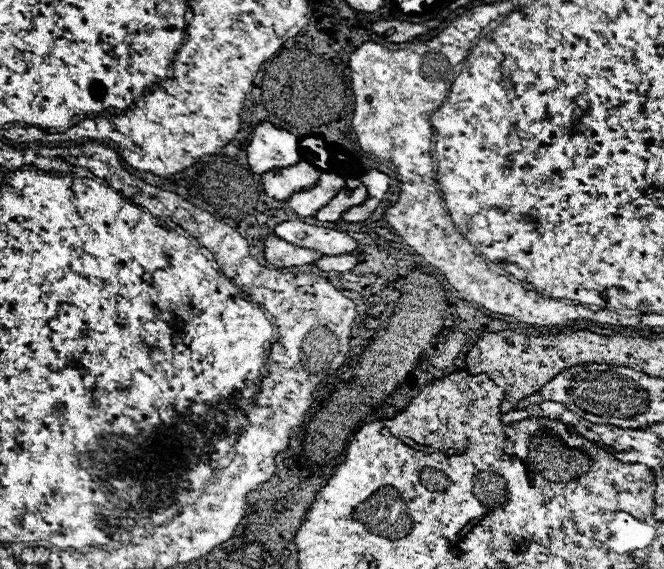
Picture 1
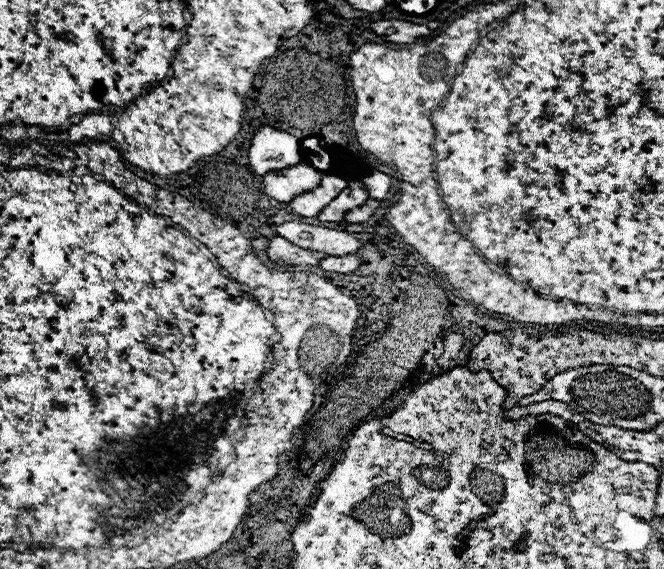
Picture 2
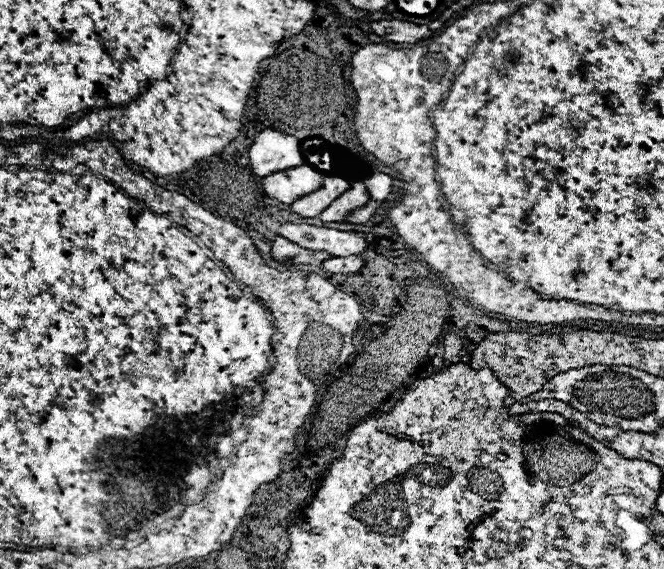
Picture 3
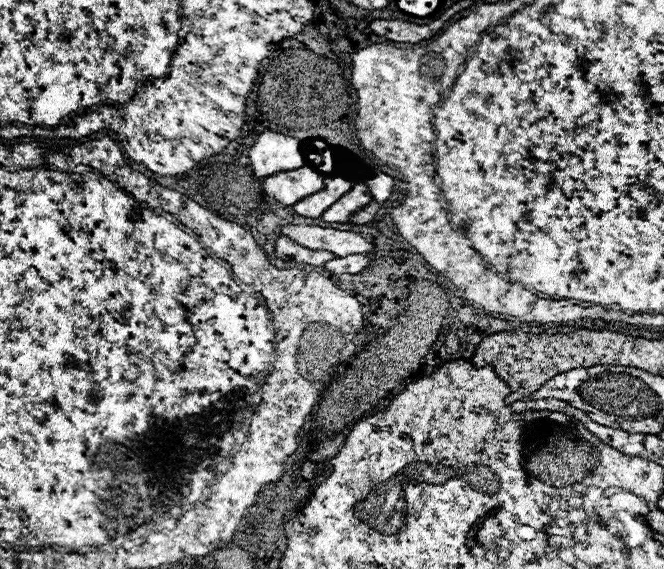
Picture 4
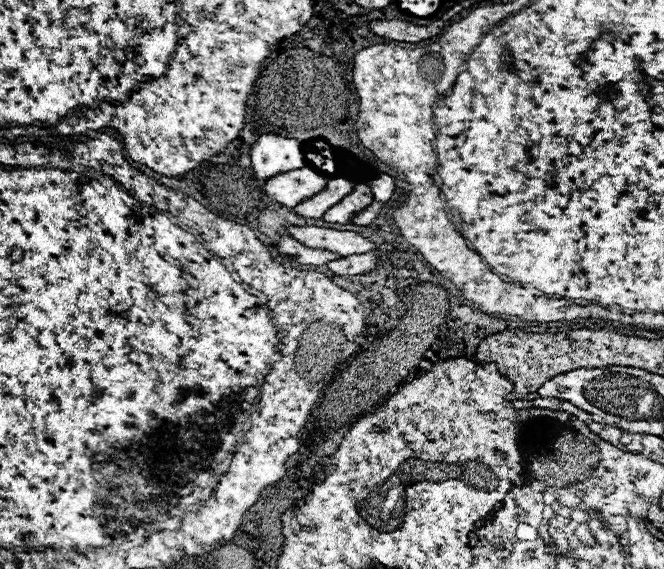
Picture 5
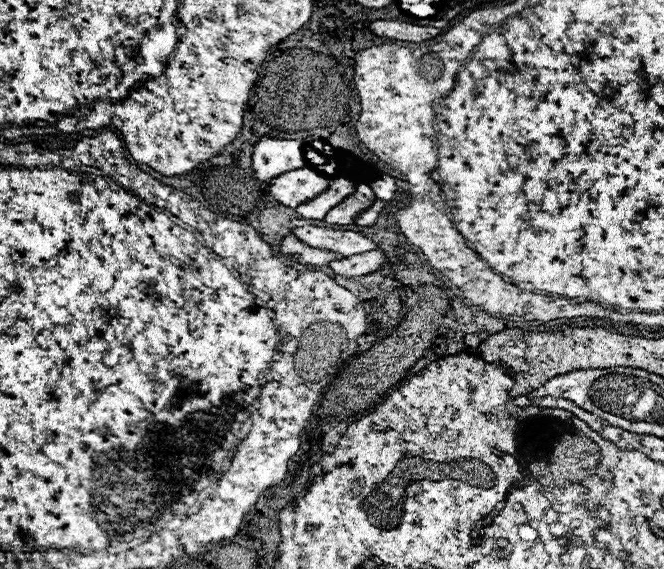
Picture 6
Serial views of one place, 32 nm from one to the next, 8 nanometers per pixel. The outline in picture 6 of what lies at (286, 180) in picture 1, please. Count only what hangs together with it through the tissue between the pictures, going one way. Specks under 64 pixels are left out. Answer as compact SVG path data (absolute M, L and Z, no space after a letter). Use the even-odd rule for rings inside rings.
M300 168L294 172L286 172L282 176L276 176L268 186L268 194L278 200L280 204L288 208L296 208L298 204L318 196L318 192L324 192L328 184L328 178L318 174L312 168Z

